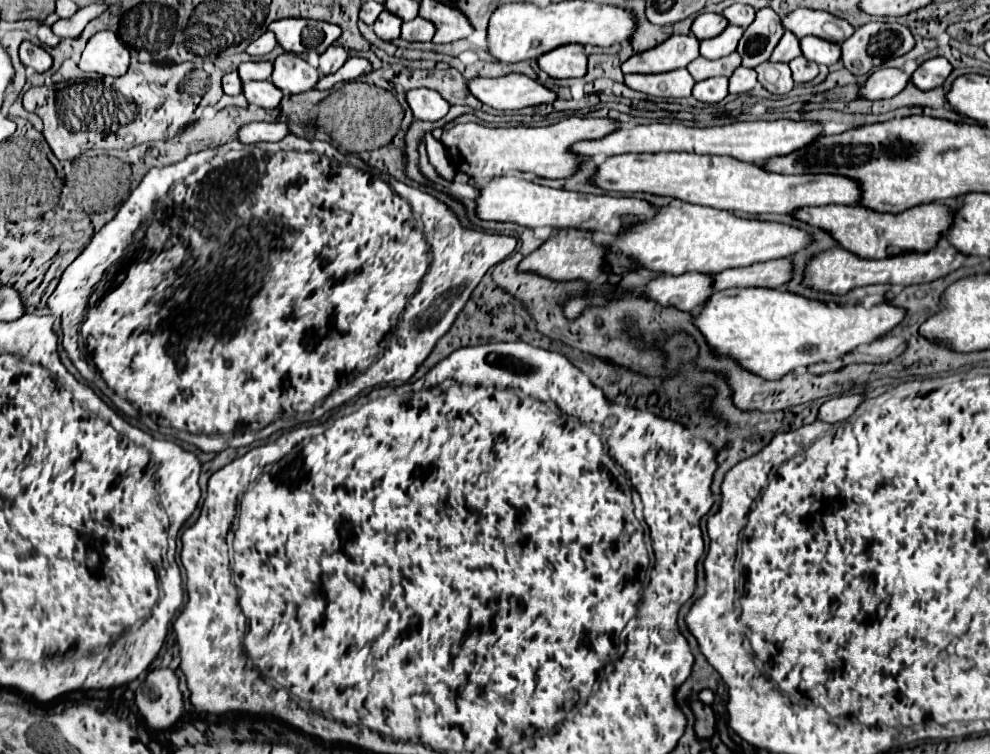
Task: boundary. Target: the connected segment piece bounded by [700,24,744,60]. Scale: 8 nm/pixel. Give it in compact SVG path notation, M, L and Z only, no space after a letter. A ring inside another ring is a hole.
M728 24L722 34L700 42L700 54L708 60L718 60L718 58L732 54L738 46L738 40L742 38L742 32L744 32L742 28Z

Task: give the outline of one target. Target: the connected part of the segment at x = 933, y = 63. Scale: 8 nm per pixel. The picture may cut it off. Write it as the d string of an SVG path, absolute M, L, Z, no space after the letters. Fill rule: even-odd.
M932 58L916 68L910 82L914 86L918 86L920 90L934 90L944 84L944 80L950 76L950 72L952 72L952 66L946 58Z

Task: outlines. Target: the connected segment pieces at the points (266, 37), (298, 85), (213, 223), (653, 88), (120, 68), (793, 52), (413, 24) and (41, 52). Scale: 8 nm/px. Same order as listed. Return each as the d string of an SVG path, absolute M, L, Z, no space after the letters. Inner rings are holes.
M264 32L258 40L254 40L252 44L248 44L246 52L248 52L250 56L264 56L264 54L268 54L274 46L276 46L274 34L272 34L272 32Z
M280 54L274 62L272 72L272 84L280 90L288 90L292 94L308 92L318 82L318 70L312 68L306 60L302 60L296 54Z
M288 134L280 142L242 144L240 140L232 140L222 146L216 146L198 154L190 154L178 164L152 168L142 178L140 186L130 194L130 198L122 204L118 214L106 226L102 226L102 230L98 230L92 236L90 244L82 250L82 254L64 270L60 284L48 298L48 308L54 314L60 314L62 346L68 352L76 370L88 382L96 380L96 372L102 374L102 380L106 382L106 386L114 390L114 405L120 411L129 417L144 420L144 424L152 431L166 426L178 432L188 432L194 438L188 438L186 442L198 446L202 452L218 454L226 448L242 448L242 446L250 446L256 440L266 440L278 430L294 430L298 424L318 420L332 409L344 405L356 394L360 394L364 388L410 380L414 372L418 370L418 366L434 350L436 342L452 328L454 320L458 318L466 302L470 300L474 288L478 286L482 276L488 272L488 268L502 262L514 250L514 246L516 246L514 236L464 228L456 212L448 208L442 200L397 181L390 175L388 179L382 180L380 176L372 172L372 168L364 160L356 158L354 154L342 154L328 142L306 140L294 134ZM156 210L164 210L162 220L156 218L156 220L144 222L146 218L152 218ZM420 226L424 228L426 238ZM182 234L186 234L186 250L182 250ZM94 286L96 290L109 291L94 306L90 306L88 300L94 294ZM240 304L244 304L246 310L240 310ZM270 426L272 426L272 430L268 430L270 434L256 434L258 430L266 430Z
M678 68L662 74L626 74L624 84L632 90L662 96L662 98L686 98L692 94L694 78L686 68Z
M100 30L88 40L78 68L102 76L122 76L128 70L128 60L130 52L118 36L112 34L112 30Z
M786 30L784 36L782 36L782 40L778 42L778 46L774 48L770 60L772 60L772 62L790 62L790 60L794 60L794 58L800 56L800 54L802 54L802 52L800 52L798 38L796 38L792 32Z
M414 18L410 22L404 22L402 24L402 34L400 34L404 40L418 40L418 42L430 42L432 36L434 36L434 24L432 22L426 22L424 18Z
M32 42L20 44L20 60L24 66L34 68L36 72L46 72L52 66L52 56L44 48L34 46Z

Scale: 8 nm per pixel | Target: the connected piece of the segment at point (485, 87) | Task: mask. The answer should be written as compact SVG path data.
M508 74L502 78L474 78L468 82L470 92L486 106L496 110L520 110L526 106L548 104L558 96L544 84L526 74Z

